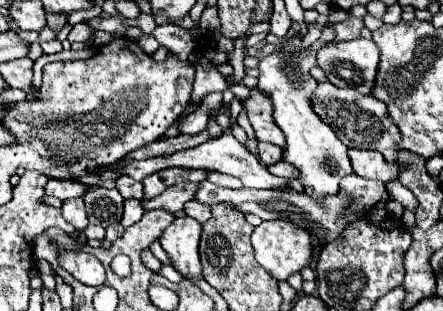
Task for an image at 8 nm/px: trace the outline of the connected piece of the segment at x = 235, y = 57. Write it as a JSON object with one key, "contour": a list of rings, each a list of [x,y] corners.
{"contour":[[[240,39],[234,40],[235,50],[229,54],[229,63],[234,69],[234,79],[229,82],[230,85],[238,84],[239,81],[245,76],[244,74],[244,53],[245,43],[240,43]]]}

